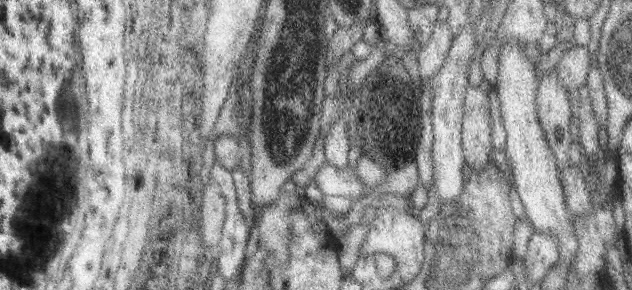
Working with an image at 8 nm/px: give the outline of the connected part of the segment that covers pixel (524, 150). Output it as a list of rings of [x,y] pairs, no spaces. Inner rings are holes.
[[[503,42],[499,46],[498,68],[496,82],[498,112],[501,126],[505,131],[505,143],[502,147],[513,176],[513,185],[525,212],[525,219],[533,225],[534,231],[555,236],[559,263],[570,263],[577,250],[577,239],[573,231],[574,215],[564,203],[564,197],[559,182],[559,171],[555,156],[545,142],[543,130],[537,115],[535,93],[538,80],[535,80],[535,66],[521,52],[523,45]]]

